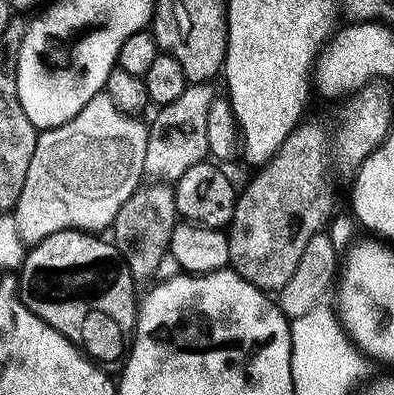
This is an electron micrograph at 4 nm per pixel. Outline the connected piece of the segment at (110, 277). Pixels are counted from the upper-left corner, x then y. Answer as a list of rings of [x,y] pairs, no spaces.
[[[66,228],[60,232],[54,232],[48,236],[44,236],[41,243],[34,245],[24,255],[23,263],[17,272],[17,279],[19,282],[19,297],[25,302],[25,306],[33,314],[37,314],[37,318],[41,318],[53,330],[57,330],[67,340],[70,340],[76,348],[82,350],[92,361],[98,362],[100,365],[108,366],[107,364],[118,365],[120,361],[126,357],[129,351],[131,337],[135,331],[135,317],[137,315],[137,295],[135,296],[135,284],[131,281],[130,267],[125,266],[124,261],[121,259],[118,248],[114,243],[108,242],[107,244],[98,235],[90,232],[81,232],[78,228]]]

